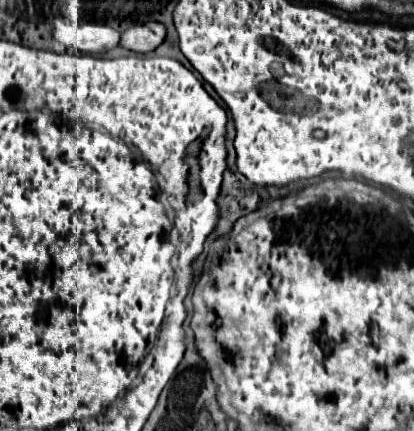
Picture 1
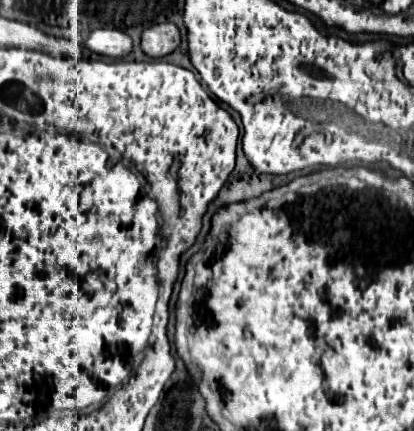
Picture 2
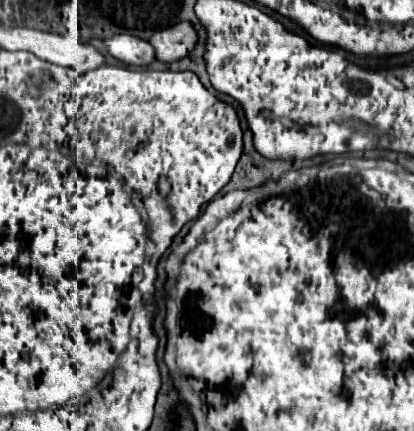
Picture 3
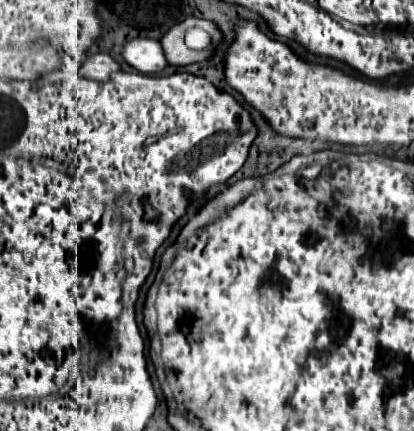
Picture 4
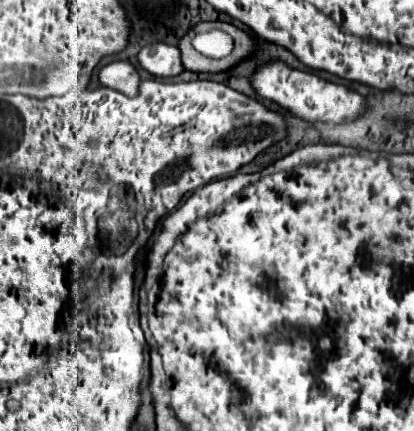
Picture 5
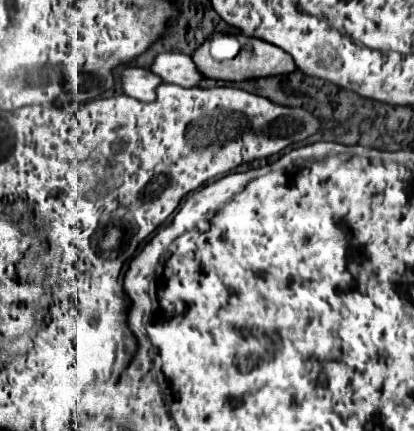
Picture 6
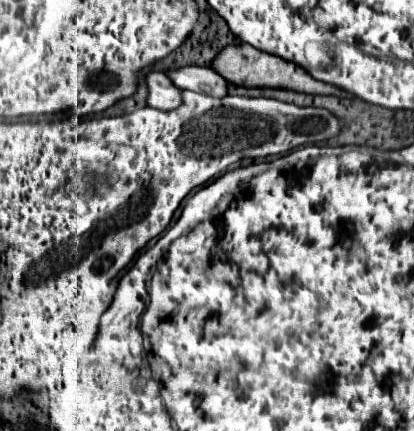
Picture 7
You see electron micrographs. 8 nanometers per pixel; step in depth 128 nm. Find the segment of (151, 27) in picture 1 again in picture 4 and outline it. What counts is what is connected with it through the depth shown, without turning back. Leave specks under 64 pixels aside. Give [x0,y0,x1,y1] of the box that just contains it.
[160,18,220,66]

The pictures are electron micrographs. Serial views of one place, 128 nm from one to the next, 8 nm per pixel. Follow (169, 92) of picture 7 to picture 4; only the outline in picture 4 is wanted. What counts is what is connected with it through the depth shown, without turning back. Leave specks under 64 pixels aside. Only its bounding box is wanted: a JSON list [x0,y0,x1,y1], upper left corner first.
[80,52,120,80]

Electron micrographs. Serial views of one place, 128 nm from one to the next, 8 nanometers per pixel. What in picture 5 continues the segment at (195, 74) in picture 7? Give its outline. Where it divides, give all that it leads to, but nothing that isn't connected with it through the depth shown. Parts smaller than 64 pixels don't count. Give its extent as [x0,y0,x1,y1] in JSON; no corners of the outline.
[136,42,184,78]

